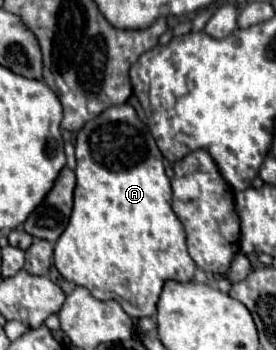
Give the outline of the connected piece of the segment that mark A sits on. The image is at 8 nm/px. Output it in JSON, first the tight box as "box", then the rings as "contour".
{"box":[55,105,195,319],"contour":[[[125,105],[107,107],[101,115],[87,121],[75,139],[77,185],[69,225],[55,243],[55,267],[71,283],[87,287],[99,301],[117,301],[131,319],[151,317],[163,283],[167,279],[191,281],[195,263],[187,253],[185,231],[171,209],[171,183],[163,169],[163,155],[153,135],[137,117],[135,109]]]}

